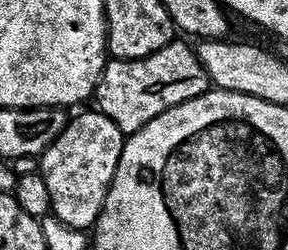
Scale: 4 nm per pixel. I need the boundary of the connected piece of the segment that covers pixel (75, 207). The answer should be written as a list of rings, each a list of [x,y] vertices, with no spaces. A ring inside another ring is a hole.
[[[97,108],[86,110],[83,114],[76,115],[75,118],[73,115],[67,121],[64,132],[60,132],[60,136],[56,136],[56,140],[52,140],[52,144],[48,144],[46,151],[40,155],[40,172],[44,176],[44,184],[48,184],[50,214],[53,217],[83,232],[93,227],[98,221],[102,205],[108,196],[108,188],[114,179],[123,141],[124,135],[121,128]]]

